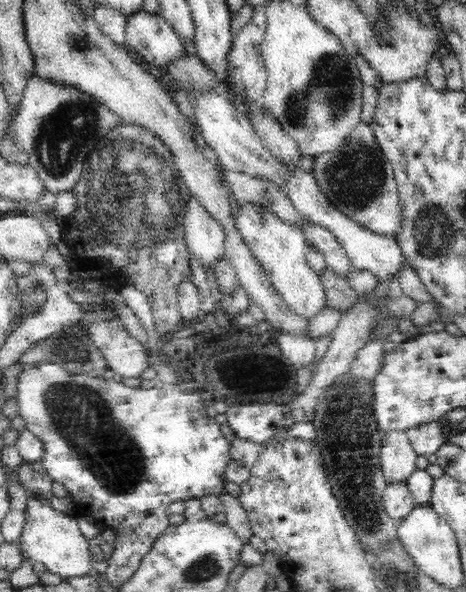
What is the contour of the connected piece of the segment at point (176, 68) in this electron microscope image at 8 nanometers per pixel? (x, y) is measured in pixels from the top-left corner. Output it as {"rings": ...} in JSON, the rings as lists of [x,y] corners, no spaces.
{"rings":[[[192,51],[171,60],[167,67],[174,78],[180,79],[189,88],[197,91],[213,91],[216,88],[213,73]]]}

